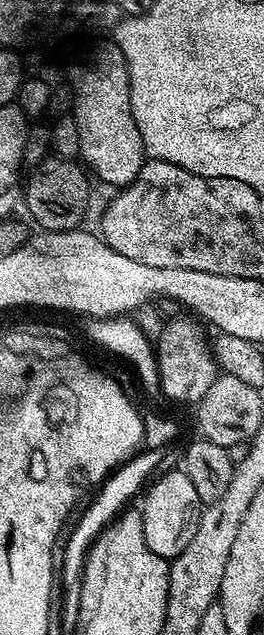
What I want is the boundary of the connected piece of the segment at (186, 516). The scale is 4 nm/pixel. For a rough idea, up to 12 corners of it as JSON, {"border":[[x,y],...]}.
{"border":[[182,468],[143,491],[150,552],[180,555],[198,532],[202,504]]}

